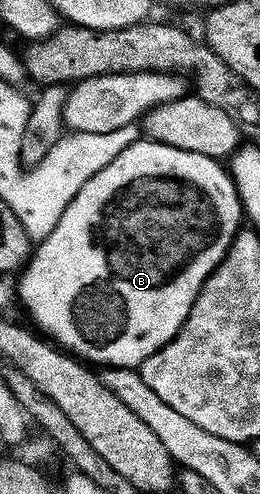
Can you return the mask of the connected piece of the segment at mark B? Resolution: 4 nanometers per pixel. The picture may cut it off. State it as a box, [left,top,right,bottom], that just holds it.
[17,140,244,368]

